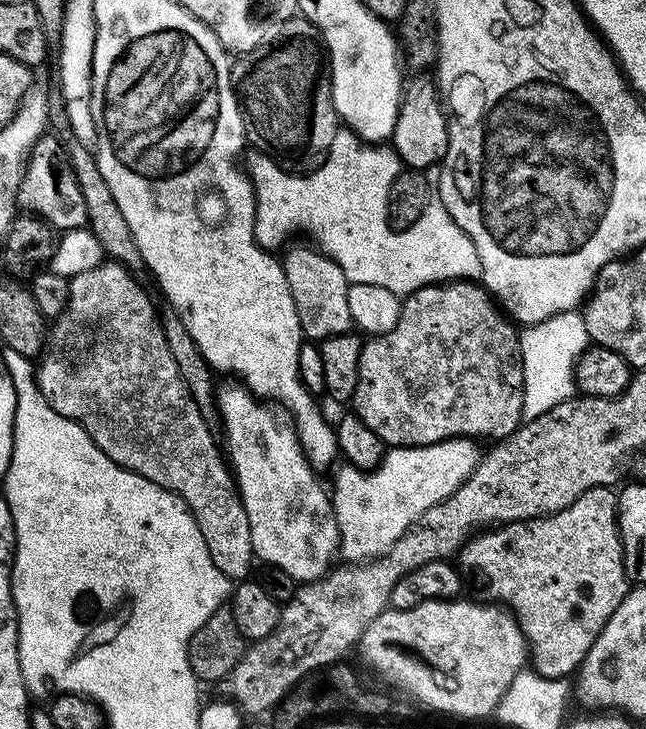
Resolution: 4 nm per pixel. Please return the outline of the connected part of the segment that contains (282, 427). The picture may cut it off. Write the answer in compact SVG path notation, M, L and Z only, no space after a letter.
M228 382L224 389L221 387L216 393L216 404L222 425L222 448L240 492L246 518L250 518L250 542L255 559L286 570L286 574L298 582L311 582L327 576L333 567L332 559L338 556L340 531L336 515L332 513L329 493L325 485L324 488L320 485L317 469L304 455L295 427L275 407L253 396L239 382Z

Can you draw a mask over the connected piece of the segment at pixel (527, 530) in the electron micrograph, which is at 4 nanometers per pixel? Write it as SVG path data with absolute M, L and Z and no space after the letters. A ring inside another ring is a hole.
M611 487L586 490L570 506L551 516L534 520L515 520L513 524L493 526L467 540L458 553L458 568L465 577L476 580L487 599L507 606L516 617L528 641L531 667L547 679L571 677L586 658L610 614L630 590L624 573L624 551L620 527L616 525L618 496Z

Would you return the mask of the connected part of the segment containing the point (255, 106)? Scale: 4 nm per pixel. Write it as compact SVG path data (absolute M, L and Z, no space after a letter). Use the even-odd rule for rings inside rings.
M296 18L284 31L259 44L254 51L243 53L237 59L240 61L232 64L232 89L236 91L236 98L240 101L240 113L244 115L247 143L255 151L269 156L285 172L307 174L320 166L321 157L312 155L328 149L330 142L334 142L334 134L341 127L342 121L334 110L332 73L322 59L322 48L318 43L315 26L306 19Z

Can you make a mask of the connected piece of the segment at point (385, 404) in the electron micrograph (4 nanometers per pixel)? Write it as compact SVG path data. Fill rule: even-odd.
M449 280L447 284L428 284L414 290L403 297L394 330L364 340L358 386L350 407L384 445L394 448L421 448L457 438L499 442L525 419L520 332L479 283Z

